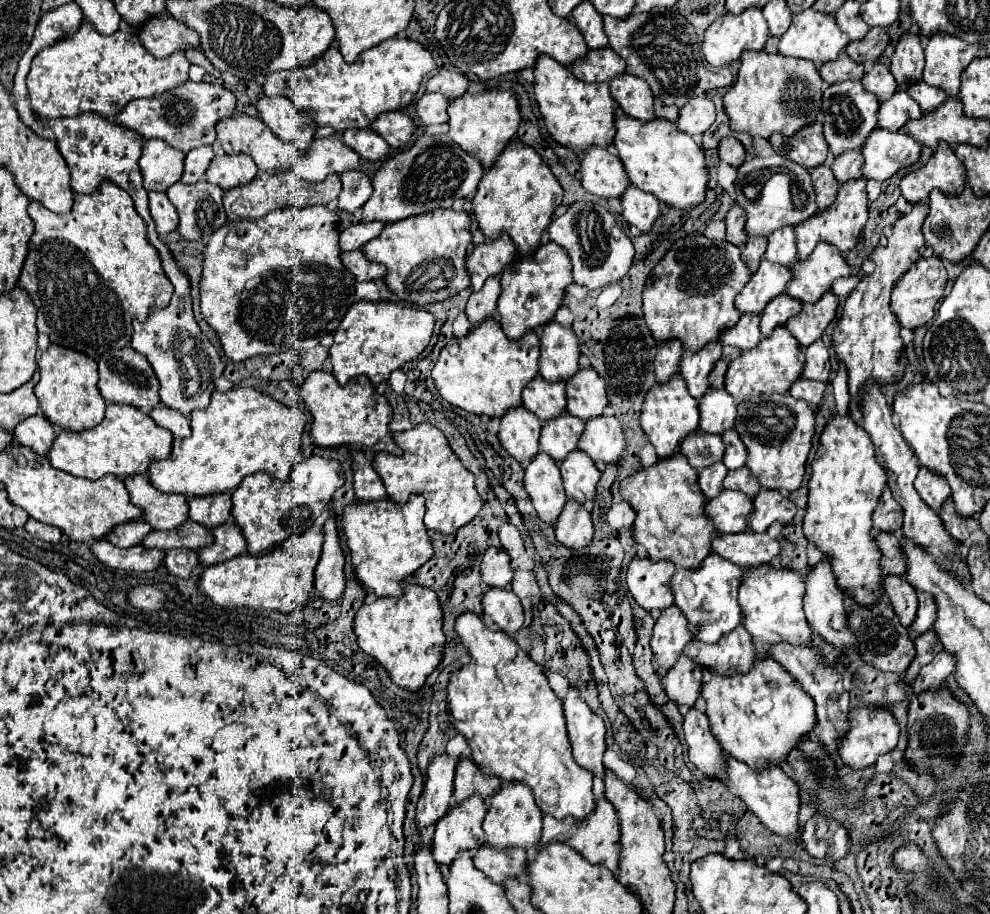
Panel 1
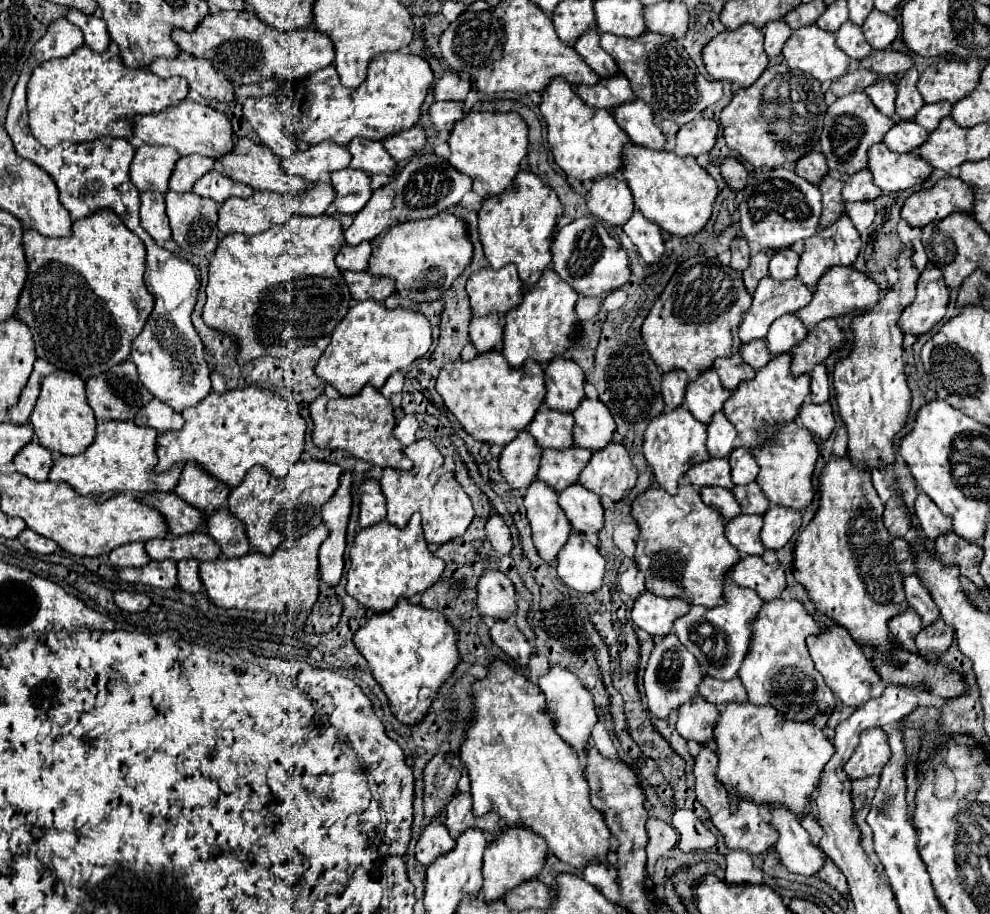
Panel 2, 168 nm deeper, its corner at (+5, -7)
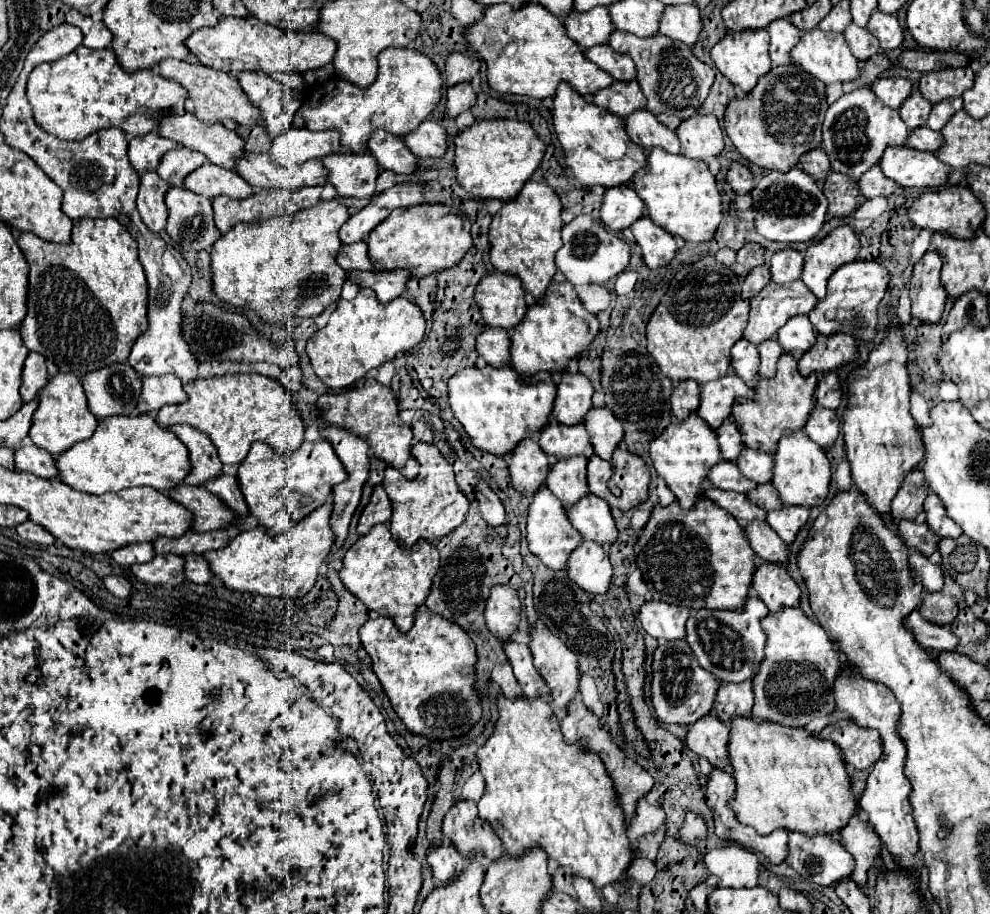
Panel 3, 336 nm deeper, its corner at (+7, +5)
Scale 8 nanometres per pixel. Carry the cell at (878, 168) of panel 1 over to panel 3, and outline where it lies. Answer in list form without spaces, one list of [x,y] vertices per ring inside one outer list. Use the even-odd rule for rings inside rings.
[[[886,147],[878,165],[888,179],[902,187],[938,187],[946,183],[952,171],[932,153],[910,147]]]

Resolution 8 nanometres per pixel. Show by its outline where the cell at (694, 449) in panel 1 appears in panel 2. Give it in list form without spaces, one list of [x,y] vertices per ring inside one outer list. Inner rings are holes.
[[[712,457],[706,463],[694,465],[688,471],[688,479],[692,485],[698,487],[724,487],[724,489],[732,489],[734,483],[730,479],[730,463],[728,459],[716,459]]]

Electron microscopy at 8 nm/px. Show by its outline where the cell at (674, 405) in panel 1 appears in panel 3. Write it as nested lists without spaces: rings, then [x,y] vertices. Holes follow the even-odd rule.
[[[690,413],[684,421],[668,425],[658,437],[650,441],[650,457],[656,473],[666,481],[666,485],[674,491],[678,503],[686,509],[694,505],[702,481],[706,479],[706,471],[720,461],[718,441],[712,427],[700,419],[696,413]]]

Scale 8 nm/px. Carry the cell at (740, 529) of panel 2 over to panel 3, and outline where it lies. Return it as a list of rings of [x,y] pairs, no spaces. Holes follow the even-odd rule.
[[[750,521],[744,529],[754,553],[764,559],[764,561],[778,561],[778,563],[786,563],[788,559],[788,547],[786,543],[782,543],[782,539],[778,539],[778,535],[768,527],[766,521]]]

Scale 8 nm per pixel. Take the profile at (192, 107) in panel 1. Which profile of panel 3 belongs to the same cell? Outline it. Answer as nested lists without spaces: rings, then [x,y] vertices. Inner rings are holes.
[[[184,111],[184,115],[176,115],[176,113],[168,113],[164,115],[158,123],[156,123],[156,133],[160,137],[166,137],[166,139],[172,139],[176,141],[178,145],[184,145],[184,147],[190,147],[194,151],[200,151],[208,157],[210,163],[216,163],[220,167],[226,167],[226,169],[234,169],[236,161],[240,159],[242,155],[242,149],[244,149],[244,141],[240,139],[240,135],[236,131],[230,131],[224,123],[204,123],[200,121],[194,113],[190,111]]]

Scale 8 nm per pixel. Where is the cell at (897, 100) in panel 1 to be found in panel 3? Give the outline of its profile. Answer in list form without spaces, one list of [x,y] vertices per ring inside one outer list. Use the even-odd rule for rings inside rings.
[[[916,127],[908,133],[908,147],[920,151],[936,151],[942,145],[942,135],[930,127]]]

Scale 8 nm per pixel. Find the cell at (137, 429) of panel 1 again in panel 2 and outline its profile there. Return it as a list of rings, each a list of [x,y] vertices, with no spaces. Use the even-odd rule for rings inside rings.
[[[102,421],[98,423],[94,443],[80,455],[60,455],[50,471],[50,481],[68,483],[80,497],[96,495],[98,501],[114,497],[118,491],[128,493],[169,492],[178,485],[184,463],[179,463],[163,474],[156,474],[156,437],[150,427],[138,427],[132,421]]]

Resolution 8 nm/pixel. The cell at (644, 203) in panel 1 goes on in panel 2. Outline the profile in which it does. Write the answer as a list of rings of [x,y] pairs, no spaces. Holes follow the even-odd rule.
[[[634,211],[632,219],[622,227],[624,233],[630,237],[630,241],[636,245],[640,257],[654,265],[660,263],[662,255],[664,255],[664,239],[660,233],[660,227],[652,221],[648,221],[644,215],[640,215],[640,211]]]

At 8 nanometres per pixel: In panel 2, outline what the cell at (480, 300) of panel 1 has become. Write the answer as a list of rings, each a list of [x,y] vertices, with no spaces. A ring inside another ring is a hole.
[[[494,313],[486,317],[474,317],[470,323],[470,339],[478,353],[502,351],[500,317],[496,317]]]

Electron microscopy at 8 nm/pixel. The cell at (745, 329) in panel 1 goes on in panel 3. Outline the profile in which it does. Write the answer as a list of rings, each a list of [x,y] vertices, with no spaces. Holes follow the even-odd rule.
[[[768,339],[768,341],[758,345],[758,353],[760,353],[760,375],[762,377],[774,375],[776,361],[784,353],[784,349],[778,345],[776,339]]]

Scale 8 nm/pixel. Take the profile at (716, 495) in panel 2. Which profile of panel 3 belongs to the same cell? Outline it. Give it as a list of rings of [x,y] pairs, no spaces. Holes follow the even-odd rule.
[[[708,487],[708,489],[704,489],[704,497],[712,499],[718,507],[726,509],[740,525],[746,525],[748,521],[754,521],[754,519],[766,519],[766,511],[752,505],[744,493],[740,495],[736,491],[724,491],[718,487]]]

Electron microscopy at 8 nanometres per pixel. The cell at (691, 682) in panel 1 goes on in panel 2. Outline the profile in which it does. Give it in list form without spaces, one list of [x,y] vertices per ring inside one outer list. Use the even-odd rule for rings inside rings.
[[[702,697],[682,705],[678,709],[678,723],[676,729],[686,741],[696,741],[706,747],[714,747],[712,729],[718,719],[718,709],[704,701]]]

